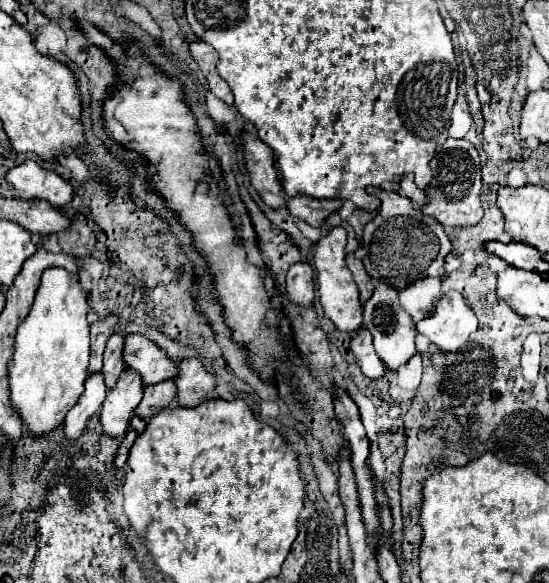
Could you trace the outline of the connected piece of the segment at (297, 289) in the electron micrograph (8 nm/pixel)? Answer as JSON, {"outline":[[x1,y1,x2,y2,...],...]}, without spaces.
{"outline":[[298,262,288,270,286,276,288,300,296,306,312,306,314,300,314,272,310,264]]}

